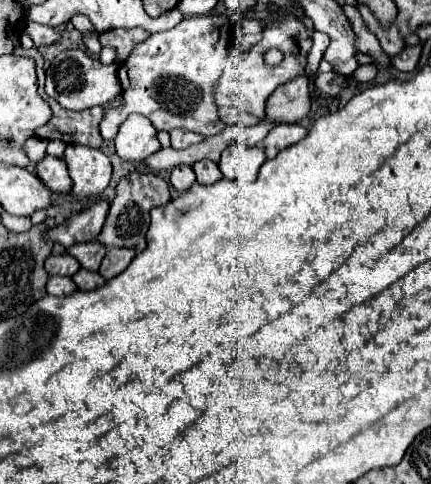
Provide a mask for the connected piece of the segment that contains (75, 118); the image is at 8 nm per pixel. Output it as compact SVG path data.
M48 101L52 109L52 119L44 127L38 129L38 137L42 139L64 139L64 143L82 143L100 147L102 137L98 131L98 123L104 115L104 105L84 109L84 111L68 111L60 107L56 101Z

